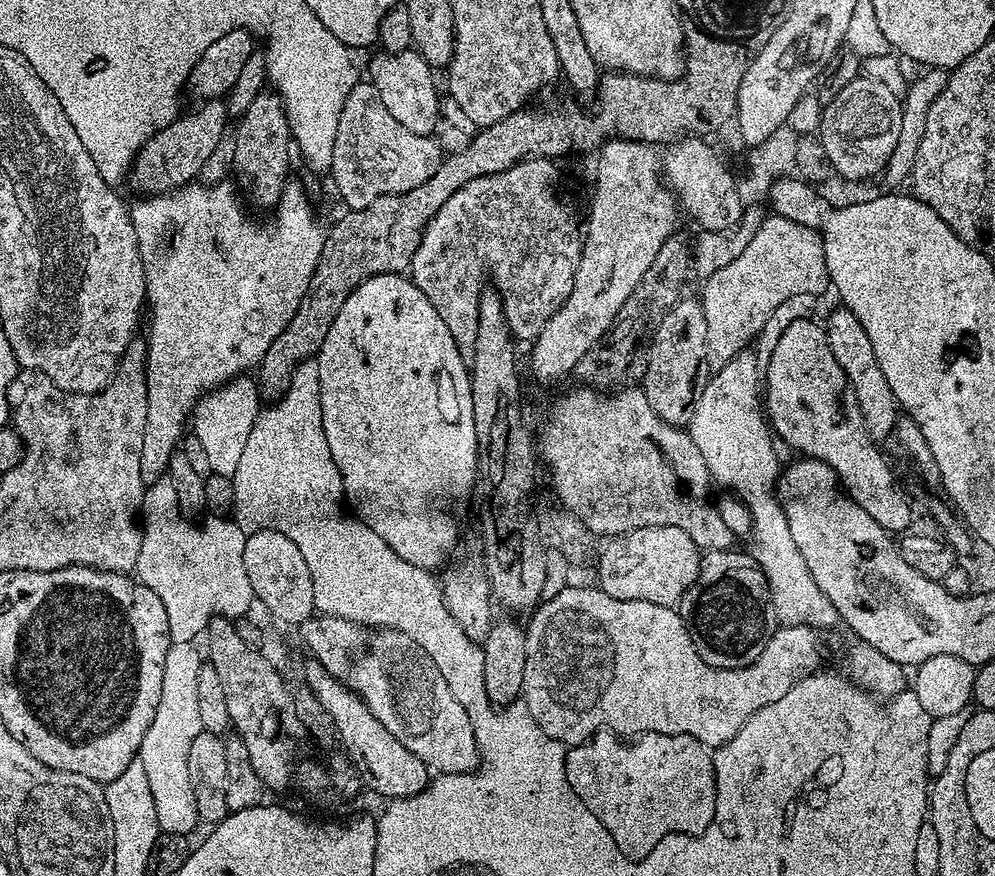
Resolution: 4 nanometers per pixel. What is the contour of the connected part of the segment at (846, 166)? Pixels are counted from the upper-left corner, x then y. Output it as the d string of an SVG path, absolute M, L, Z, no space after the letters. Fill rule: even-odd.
M863 74L837 92L830 103L824 105L818 133L822 147L826 149L826 158L830 158L832 163L833 173L844 180L868 180L871 176L878 175L887 165L891 165L894 145L897 144L898 134L902 131L903 109L901 97L895 96L887 86L882 86Z

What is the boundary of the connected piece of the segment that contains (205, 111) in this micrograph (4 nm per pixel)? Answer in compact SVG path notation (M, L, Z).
M223 99L203 101L193 112L177 115L170 126L155 132L136 153L126 180L145 197L161 196L184 185L191 185L196 175L208 164L224 136L224 126L230 122L228 105Z

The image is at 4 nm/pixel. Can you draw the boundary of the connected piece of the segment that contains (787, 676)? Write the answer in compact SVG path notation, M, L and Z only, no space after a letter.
M598 586L582 589L564 588L557 597L541 603L531 613L530 619L532 621L526 624L528 637L526 638L526 674L524 675L522 702L528 707L528 715L534 718L534 722L541 730L565 746L583 744L597 732L607 730L615 732L621 738L635 738L646 732L657 732L667 736L686 734L698 738L698 742L707 744L709 749L715 750L720 745L730 742L730 738L734 738L734 734L738 734L738 730L742 730L742 726L746 726L746 722L752 715L758 714L758 710L762 710L762 706L770 706L770 702L778 702L778 698L782 698L786 694L786 690L790 690L790 686L794 686L797 680L801 680L804 676L813 675L821 667L821 633L815 628L799 624L798 626L777 627L766 642L762 654L758 654L758 658L754 658L754 662L750 662L746 667L715 668L707 664L698 654L698 650L684 625L684 619L675 607L667 608L649 600L610 598L610 594L606 594Z

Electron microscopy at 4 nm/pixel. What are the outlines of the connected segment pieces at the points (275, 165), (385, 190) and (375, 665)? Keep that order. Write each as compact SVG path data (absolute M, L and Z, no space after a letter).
M262 90L246 106L246 114L235 121L236 137L232 140L232 168L236 171L239 191L248 195L260 208L275 209L288 179L288 142L290 131L285 107L272 90Z
M359 82L342 103L338 130L334 136L333 162L330 177L345 209L365 208L386 194L402 194L422 186L434 170L438 170L442 151L431 135L415 136L398 122L390 110L382 106L371 82Z
M381 627L373 632L366 640L367 651L355 657L350 669L350 684L356 695L366 702L370 714L433 773L473 771L480 758L474 726L470 726L470 717L446 686L438 666L410 634Z

